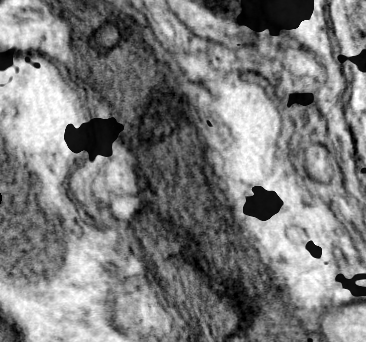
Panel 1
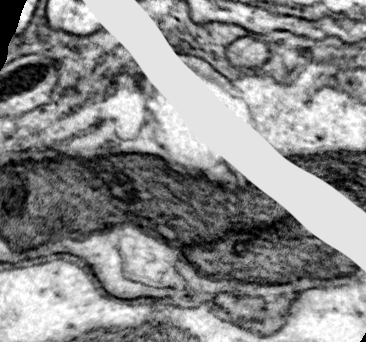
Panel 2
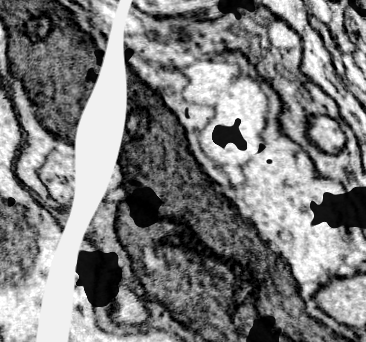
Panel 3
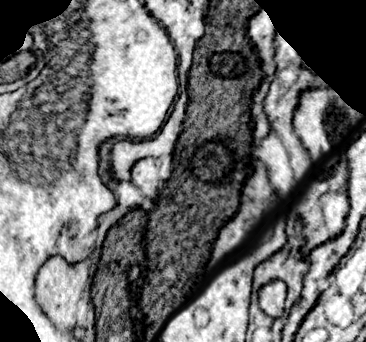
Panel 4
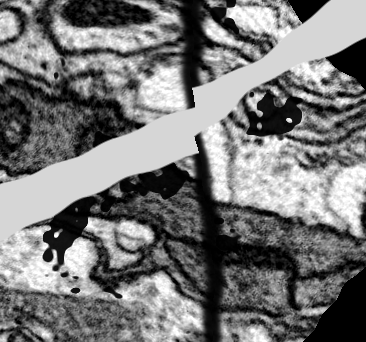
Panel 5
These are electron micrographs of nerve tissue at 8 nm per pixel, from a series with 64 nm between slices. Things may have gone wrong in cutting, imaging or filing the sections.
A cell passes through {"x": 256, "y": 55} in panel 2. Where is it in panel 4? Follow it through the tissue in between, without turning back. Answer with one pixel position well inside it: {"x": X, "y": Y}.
{"x": 271, "y": 297}

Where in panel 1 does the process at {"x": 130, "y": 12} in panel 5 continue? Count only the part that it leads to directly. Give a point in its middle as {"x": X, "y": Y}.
{"x": 203, "y": 0}

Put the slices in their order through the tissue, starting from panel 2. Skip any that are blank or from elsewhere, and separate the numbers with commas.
2, 3, 1, 4, 5

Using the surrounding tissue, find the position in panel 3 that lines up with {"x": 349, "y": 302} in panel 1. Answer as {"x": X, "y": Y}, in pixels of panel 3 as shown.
{"x": 354, "y": 276}

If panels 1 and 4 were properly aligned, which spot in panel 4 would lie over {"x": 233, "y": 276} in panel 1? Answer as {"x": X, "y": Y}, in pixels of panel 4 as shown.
{"x": 145, "y": 321}

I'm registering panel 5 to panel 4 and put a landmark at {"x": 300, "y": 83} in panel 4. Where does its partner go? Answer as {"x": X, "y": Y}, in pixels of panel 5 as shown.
{"x": 21, "y": 47}

